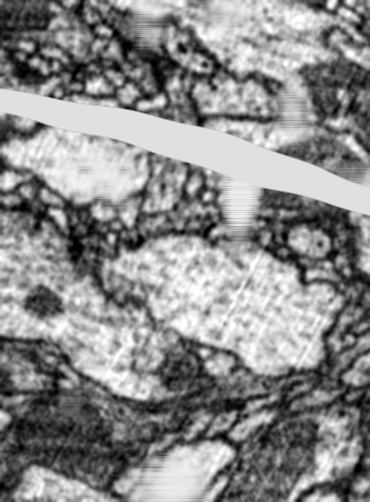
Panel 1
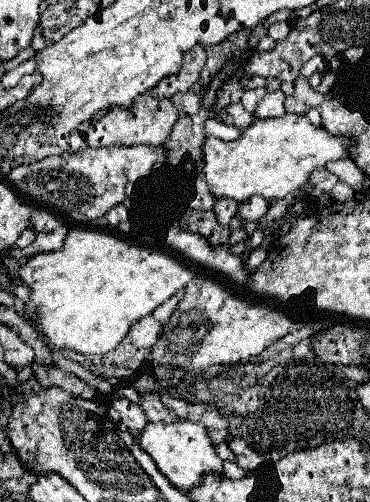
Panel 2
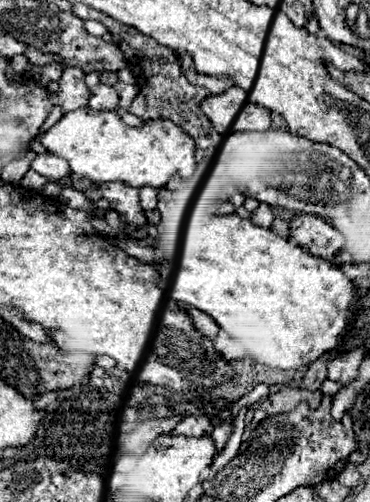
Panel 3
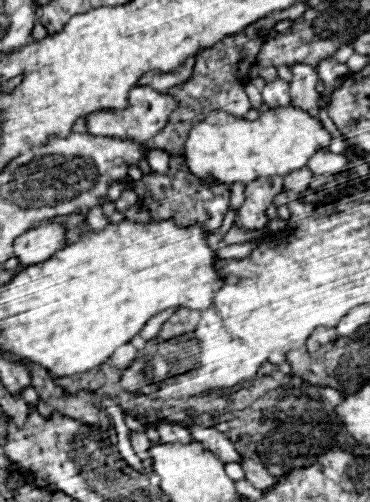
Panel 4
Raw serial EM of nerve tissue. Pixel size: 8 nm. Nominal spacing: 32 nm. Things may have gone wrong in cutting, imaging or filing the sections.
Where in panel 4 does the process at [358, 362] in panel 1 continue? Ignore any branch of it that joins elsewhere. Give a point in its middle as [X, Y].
[15, 377]

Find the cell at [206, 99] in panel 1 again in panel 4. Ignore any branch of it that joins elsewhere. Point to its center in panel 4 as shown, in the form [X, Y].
[147, 112]

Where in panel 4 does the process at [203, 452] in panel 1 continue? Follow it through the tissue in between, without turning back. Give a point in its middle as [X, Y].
[197, 485]

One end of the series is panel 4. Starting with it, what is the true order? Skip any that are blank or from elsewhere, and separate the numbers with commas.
4, 3, 2, 1

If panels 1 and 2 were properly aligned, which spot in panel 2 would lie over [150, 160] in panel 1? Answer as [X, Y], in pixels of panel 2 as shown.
[206, 157]

